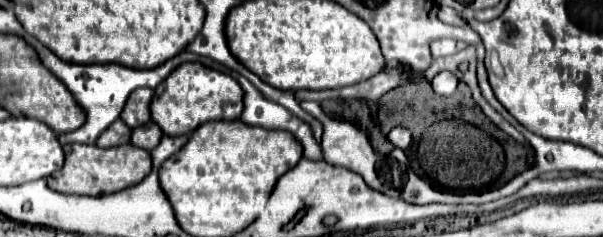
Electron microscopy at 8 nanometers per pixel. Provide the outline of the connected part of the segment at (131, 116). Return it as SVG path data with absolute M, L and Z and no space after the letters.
M139 88L135 92L131 92L131 96L125 102L125 108L121 112L121 120L125 120L125 124L129 128L137 128L145 122L149 122L149 102L151 102L153 90L149 88Z

